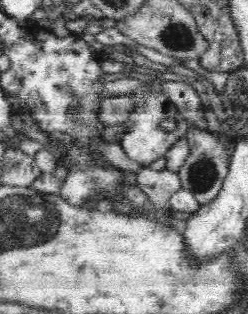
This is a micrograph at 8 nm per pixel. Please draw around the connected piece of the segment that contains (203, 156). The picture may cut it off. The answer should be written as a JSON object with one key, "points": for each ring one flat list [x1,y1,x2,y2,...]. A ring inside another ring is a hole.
{"points":[[188,124,187,139,189,143,190,153,185,164,179,169,182,187,191,191,195,195,195,199,199,201,200,206,211,202,222,189,225,177,230,169,229,152,223,143,209,130,201,130,192,124]]}

